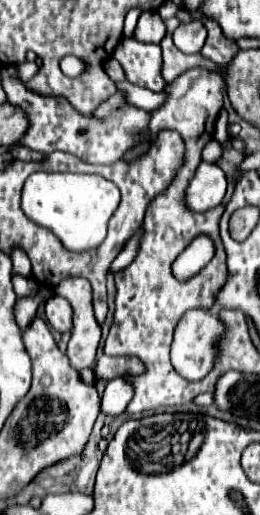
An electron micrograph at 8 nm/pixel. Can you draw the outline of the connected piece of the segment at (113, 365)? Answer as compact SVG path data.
M103 355L91 369L95 375L95 383L99 383L99 381L109 383L111 379L117 379L123 373L131 373L131 375L145 373L145 365L137 357L107 357L107 355Z

